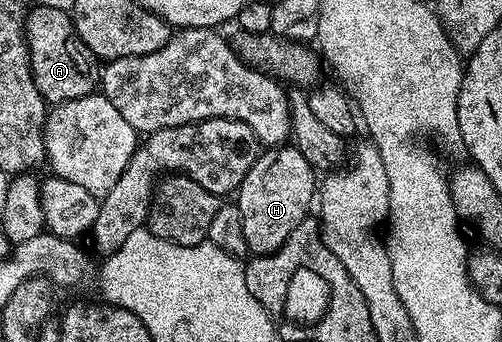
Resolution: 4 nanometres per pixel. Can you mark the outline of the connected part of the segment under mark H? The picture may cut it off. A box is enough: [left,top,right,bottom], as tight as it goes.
[237,144,317,255]

